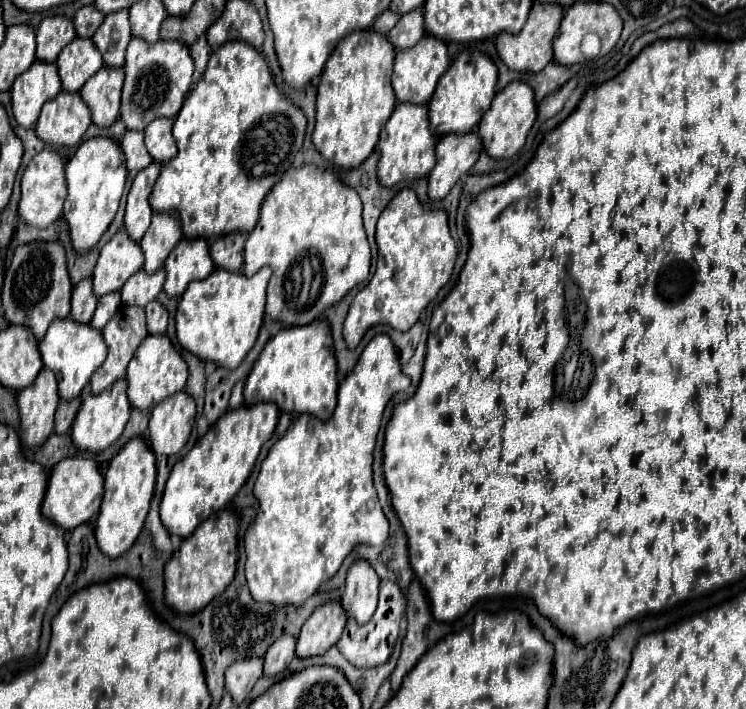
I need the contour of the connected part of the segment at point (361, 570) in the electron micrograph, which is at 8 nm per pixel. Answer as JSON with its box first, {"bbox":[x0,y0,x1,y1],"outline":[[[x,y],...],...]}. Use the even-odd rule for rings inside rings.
{"bbox":[341,560,379,624],"outline":[[[357,560],[347,572],[347,584],[341,604],[347,616],[355,618],[357,624],[367,624],[377,608],[379,576],[373,566],[365,560]]]}

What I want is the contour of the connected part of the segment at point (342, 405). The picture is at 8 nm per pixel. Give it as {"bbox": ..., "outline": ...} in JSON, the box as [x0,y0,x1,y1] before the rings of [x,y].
{"bbox":[245,334,411,608],"outline":[[[377,334],[365,346],[353,372],[341,382],[333,416],[327,422],[321,422],[309,414],[301,414],[293,420],[285,436],[271,446],[267,458],[261,462],[253,488],[259,502],[257,516],[245,532],[245,574],[255,602],[269,602],[277,608],[299,608],[319,590],[323,582],[335,576],[357,544],[383,544],[389,538],[389,522],[377,500],[371,462],[383,410],[391,396],[407,390],[409,384],[411,380],[401,372],[399,354],[391,338],[387,334]]]}

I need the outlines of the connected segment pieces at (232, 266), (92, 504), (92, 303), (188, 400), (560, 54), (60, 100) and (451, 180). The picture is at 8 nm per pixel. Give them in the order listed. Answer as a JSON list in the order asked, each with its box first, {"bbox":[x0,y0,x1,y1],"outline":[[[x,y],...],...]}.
[{"bbox":[209,232,247,272],"outline":[[[239,232],[215,238],[209,246],[209,252],[211,252],[215,266],[229,270],[229,272],[239,272],[243,266],[245,240],[247,240],[247,236],[239,234]]]},{"bbox":[41,458,103,530],"outline":[[[65,458],[53,468],[41,504],[41,512],[45,514],[45,518],[57,522],[63,530],[73,530],[79,524],[89,522],[97,514],[101,498],[103,498],[103,476],[97,470],[97,462],[89,458]]]},{"bbox":[71,278,97,322],"outline":[[[91,278],[79,282],[73,288],[73,300],[71,300],[71,318],[75,322],[89,322],[93,318],[93,312],[97,308],[97,296],[93,296]]]},{"bbox":[149,392,195,454],"outline":[[[187,392],[161,402],[151,410],[149,444],[155,454],[177,454],[191,434],[195,420],[195,402]]]},{"bbox":[553,2,623,66],"outline":[[[577,2],[577,4],[573,4],[573,6],[569,6],[565,10],[559,34],[557,34],[557,38],[553,38],[555,62],[561,64],[561,66],[571,66],[571,64],[585,62],[579,46],[581,46],[581,40],[583,40],[583,36],[587,32],[599,34],[599,38],[601,38],[601,54],[605,56],[617,44],[617,40],[621,36],[621,30],[623,30],[623,22],[621,22],[621,16],[617,14],[617,10],[613,10],[613,6],[609,6],[605,2]]]},{"bbox":[35,92,91,146],"outline":[[[79,92],[57,94],[49,100],[35,124],[37,136],[55,146],[75,146],[81,142],[85,130],[91,126],[91,112],[81,100]]]},{"bbox":[429,134,481,200],"outline":[[[445,134],[437,144],[437,164],[429,174],[429,198],[443,200],[481,154],[477,134]]]}]

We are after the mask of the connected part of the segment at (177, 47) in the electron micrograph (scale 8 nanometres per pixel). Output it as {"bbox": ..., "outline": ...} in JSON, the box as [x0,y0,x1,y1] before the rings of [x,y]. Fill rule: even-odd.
{"bbox":[121,38,193,130],"outline":[[[133,38],[127,46],[125,86],[121,98],[121,120],[129,130],[145,130],[153,118],[175,118],[191,88],[193,60],[183,42],[157,40],[153,44]]]}

